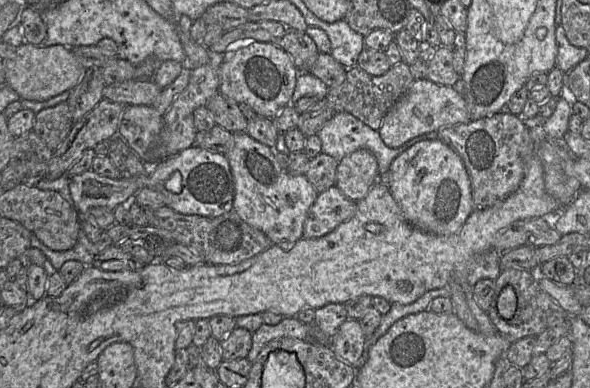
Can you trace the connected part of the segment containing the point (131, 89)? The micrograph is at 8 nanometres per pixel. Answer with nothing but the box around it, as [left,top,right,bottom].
[103,80,162,106]

